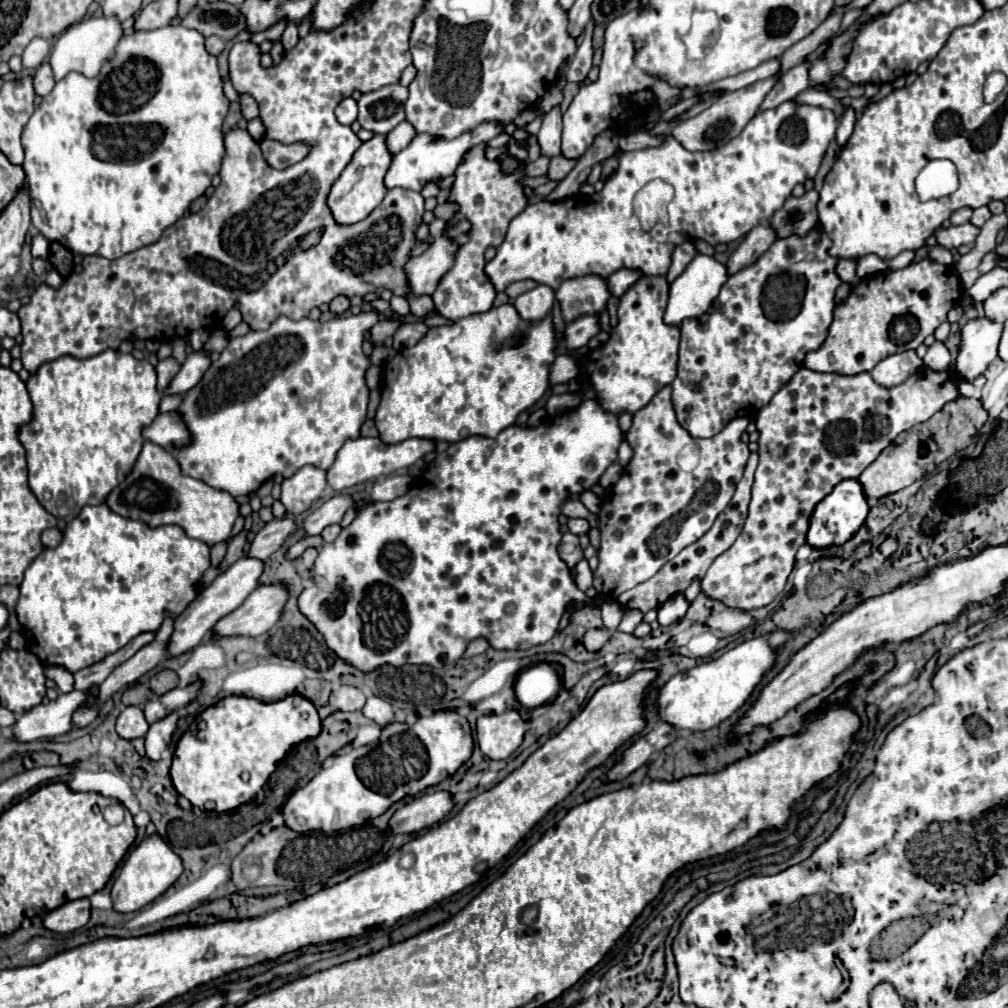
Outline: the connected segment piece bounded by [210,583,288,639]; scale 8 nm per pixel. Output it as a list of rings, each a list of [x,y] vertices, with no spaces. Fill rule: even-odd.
[[[284,583],[260,585],[236,611],[228,613],[212,627],[210,637],[258,637],[274,627],[286,601],[288,589]]]

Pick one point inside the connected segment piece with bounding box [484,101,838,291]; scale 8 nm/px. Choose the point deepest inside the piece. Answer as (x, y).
(719, 196)

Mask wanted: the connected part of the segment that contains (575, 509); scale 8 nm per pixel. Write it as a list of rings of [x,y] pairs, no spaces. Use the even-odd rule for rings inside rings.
[[[570,499],[570,501],[566,501],[566,505],[562,507],[562,513],[570,519],[570,517],[580,517],[580,519],[586,519],[586,521],[590,521],[590,527],[596,527],[598,523],[594,523],[594,519],[596,519],[596,515],[592,515],[578,499]]]

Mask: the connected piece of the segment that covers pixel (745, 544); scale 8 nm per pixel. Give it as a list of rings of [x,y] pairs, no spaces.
[[[802,367],[756,415],[756,427],[760,433],[758,455],[760,463],[754,473],[752,501],[742,533],[734,545],[718,555],[702,579],[702,591],[722,601],[728,607],[750,611],[766,607],[784,589],[786,579],[794,567],[796,551],[806,543],[808,519],[814,507],[844,479],[858,479],[858,475],[902,433],[910,427],[928,421],[948,401],[956,399],[958,377],[950,371],[932,371],[922,367],[916,375],[896,387],[882,387],[874,383],[870,373],[836,375],[818,373]]]

